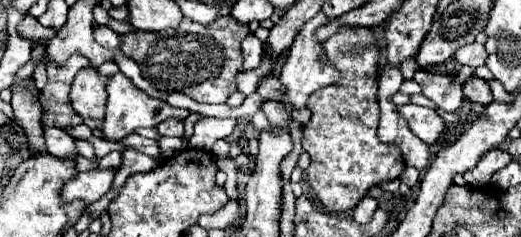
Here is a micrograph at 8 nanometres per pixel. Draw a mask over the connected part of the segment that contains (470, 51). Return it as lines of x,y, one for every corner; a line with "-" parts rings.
473,42
473,44
463,46
461,50
457,50
455,60
457,60
459,64
469,64
469,66
477,68
477,66
483,66
483,64
485,64
485,60
487,60
487,50
485,50
483,44

